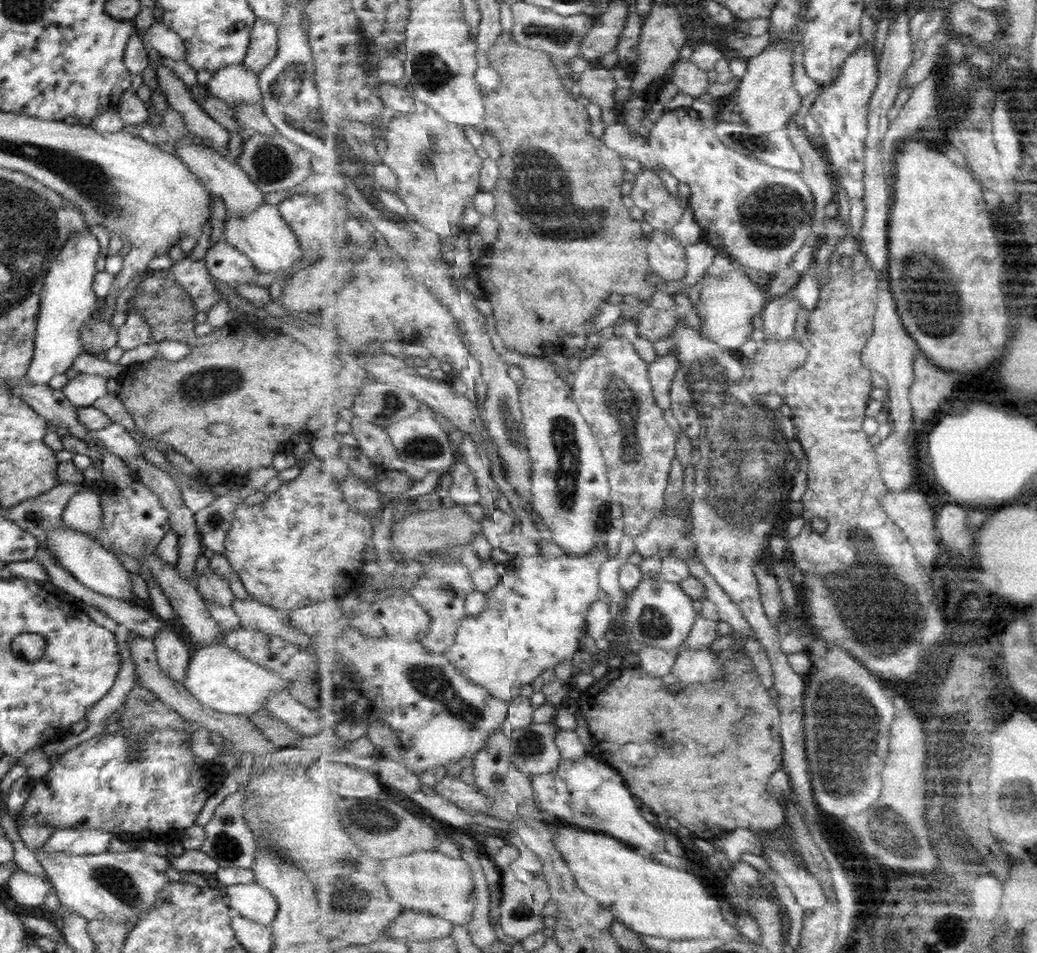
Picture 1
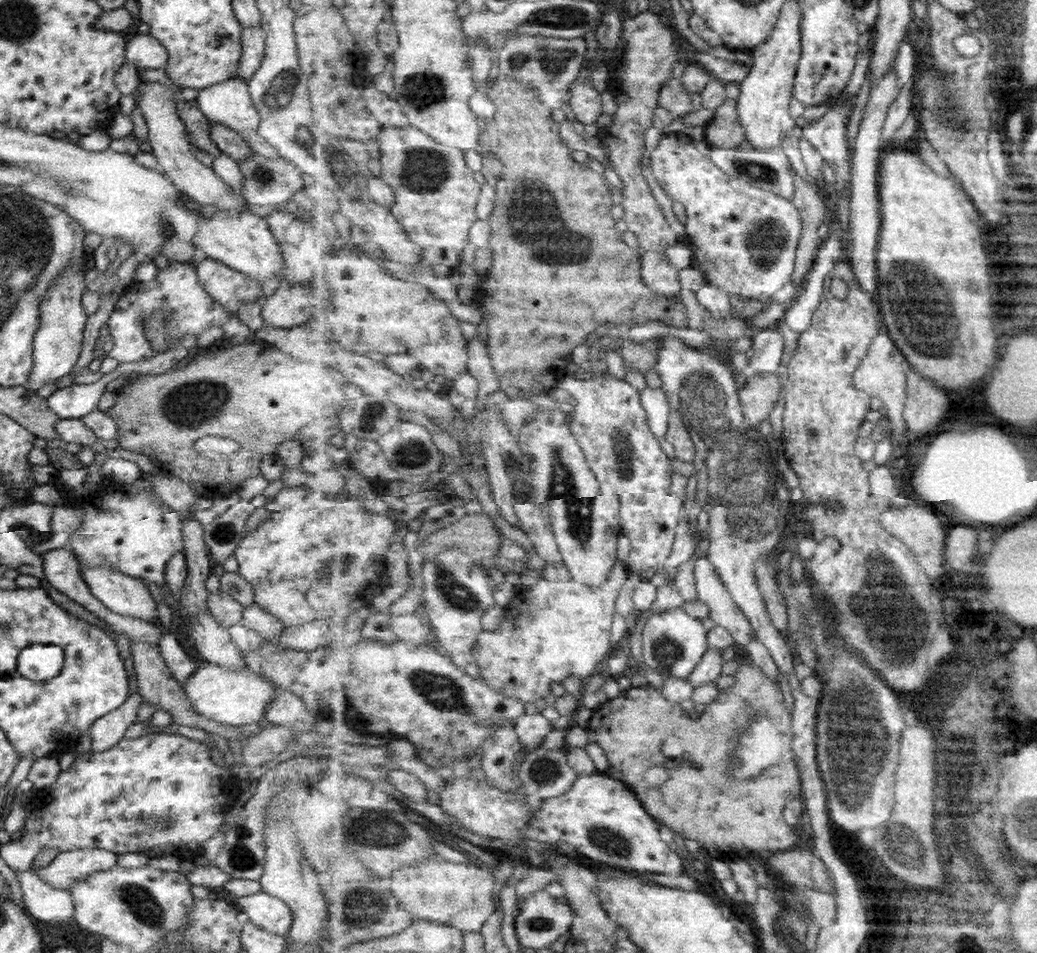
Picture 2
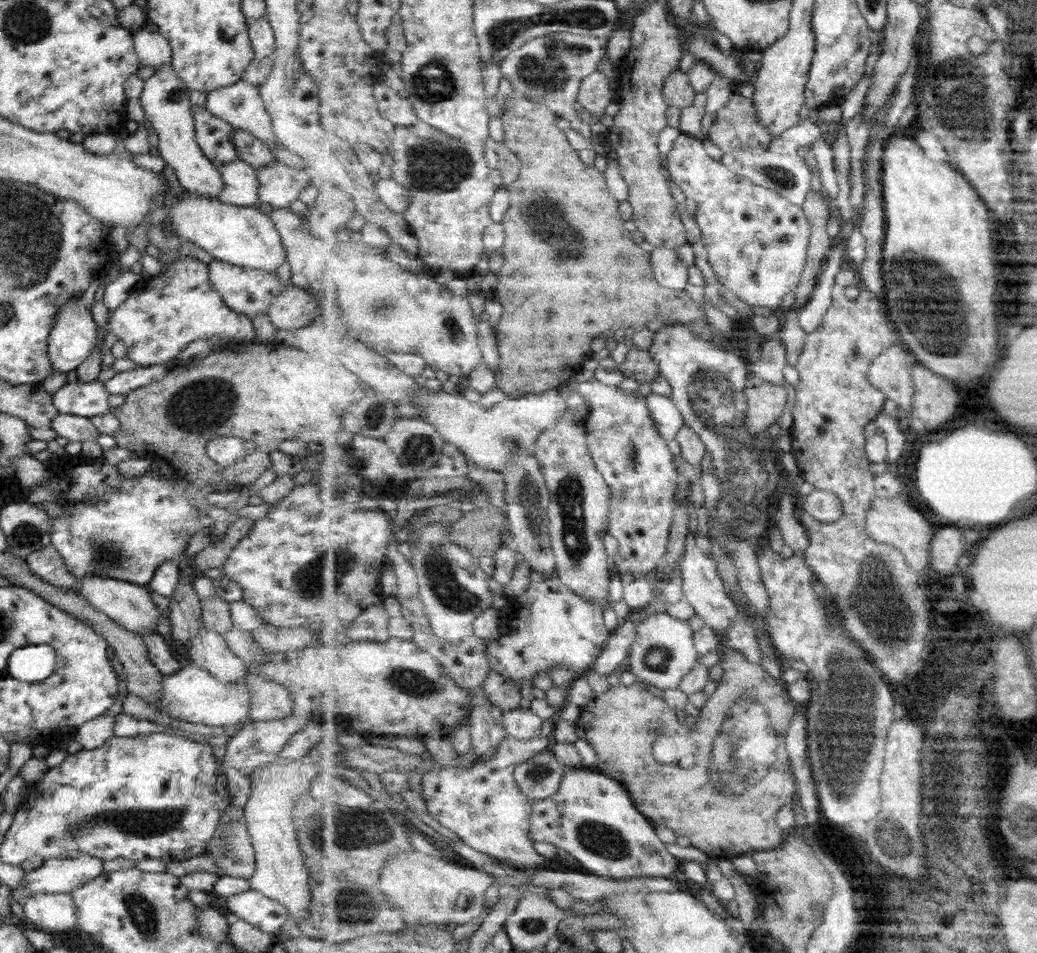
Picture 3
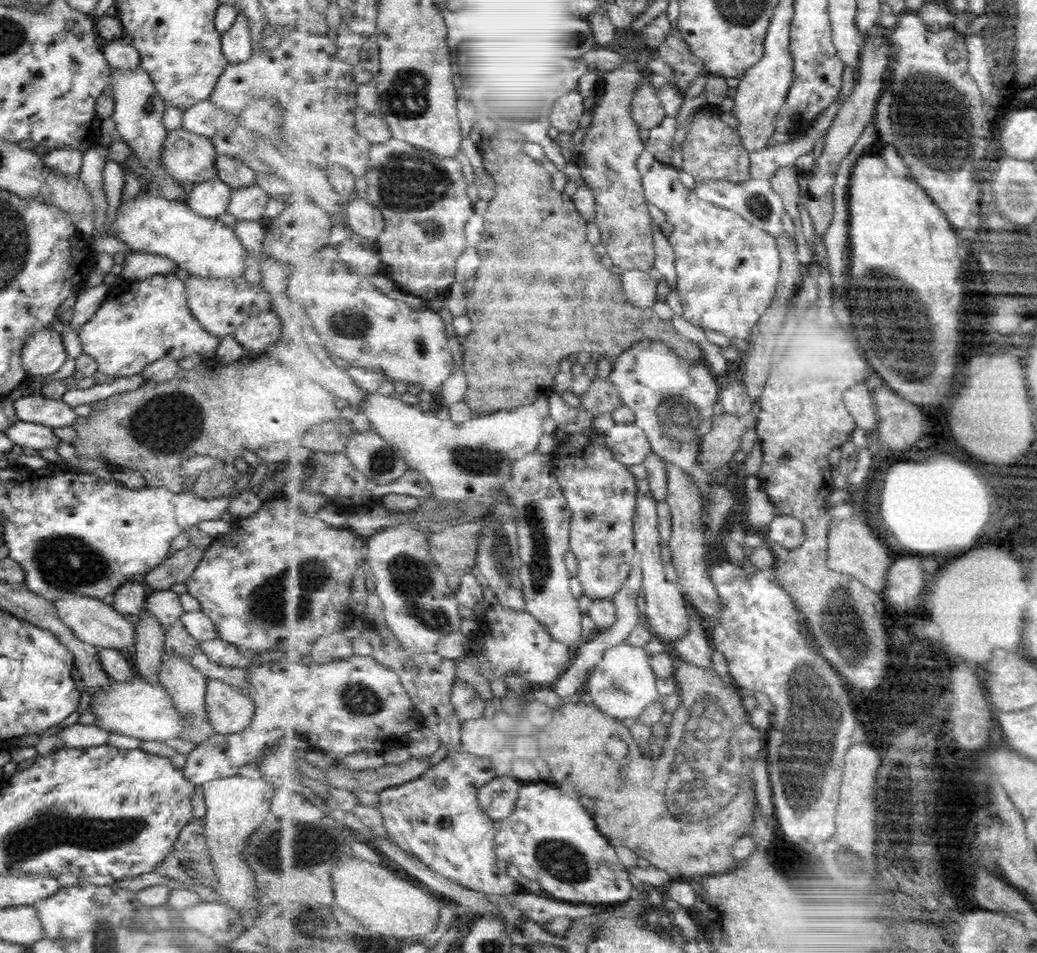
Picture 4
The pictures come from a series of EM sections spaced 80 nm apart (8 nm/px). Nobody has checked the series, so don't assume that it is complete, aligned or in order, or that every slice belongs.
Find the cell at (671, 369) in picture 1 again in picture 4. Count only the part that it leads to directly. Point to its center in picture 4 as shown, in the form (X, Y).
(630, 444)

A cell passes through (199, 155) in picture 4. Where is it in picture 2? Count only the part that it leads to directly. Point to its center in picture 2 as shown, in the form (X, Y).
(196, 127)

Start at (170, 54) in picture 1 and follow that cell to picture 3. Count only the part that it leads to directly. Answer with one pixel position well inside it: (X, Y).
(151, 49)

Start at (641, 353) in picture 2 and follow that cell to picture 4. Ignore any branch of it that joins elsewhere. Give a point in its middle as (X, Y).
(603, 397)

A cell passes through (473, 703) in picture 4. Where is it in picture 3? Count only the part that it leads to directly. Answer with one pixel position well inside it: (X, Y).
(506, 695)

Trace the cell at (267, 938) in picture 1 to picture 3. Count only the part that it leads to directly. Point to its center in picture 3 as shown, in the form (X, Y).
(243, 936)

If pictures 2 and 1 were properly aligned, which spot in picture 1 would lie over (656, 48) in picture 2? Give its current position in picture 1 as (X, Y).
(665, 24)

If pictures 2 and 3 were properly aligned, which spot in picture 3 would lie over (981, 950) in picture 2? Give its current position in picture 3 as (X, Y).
(972, 951)

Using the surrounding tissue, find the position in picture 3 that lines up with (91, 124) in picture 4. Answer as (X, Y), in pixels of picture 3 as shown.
(119, 112)

